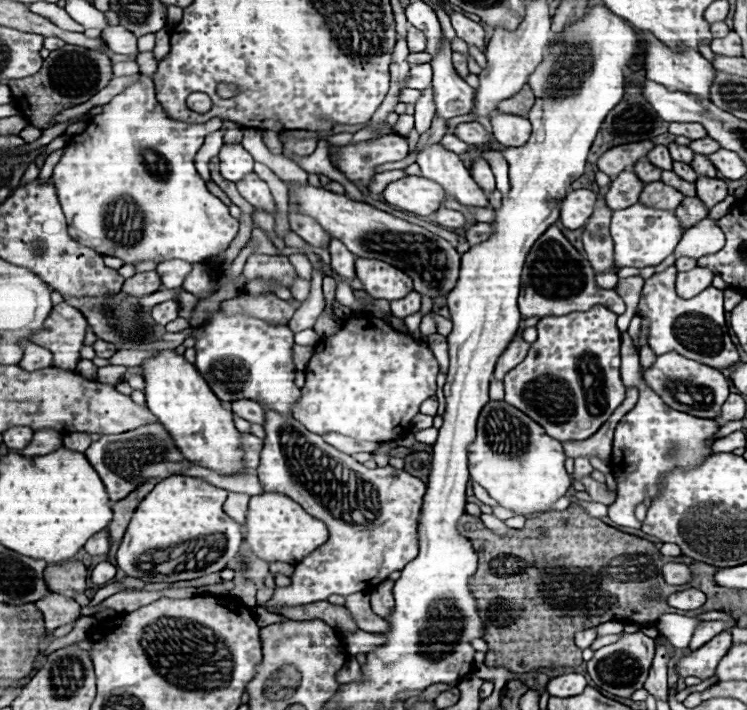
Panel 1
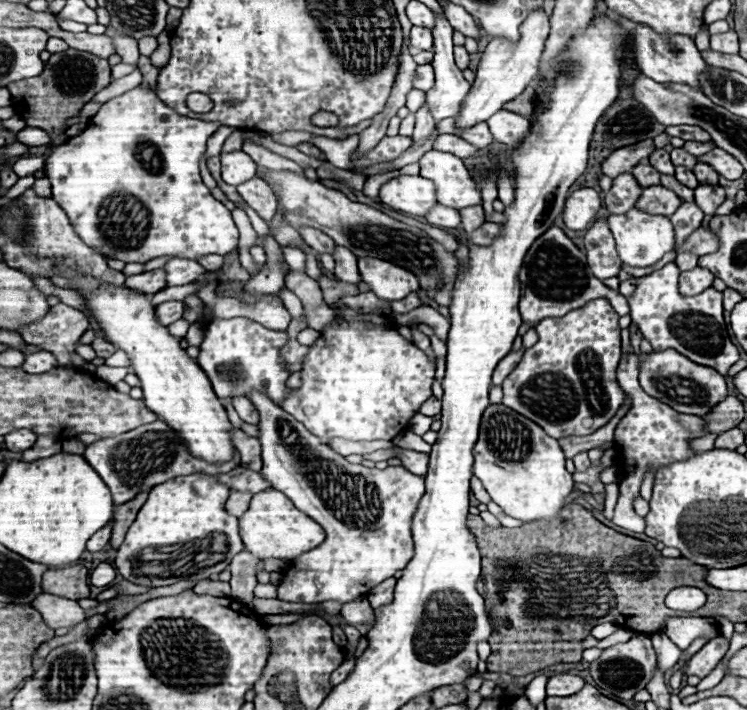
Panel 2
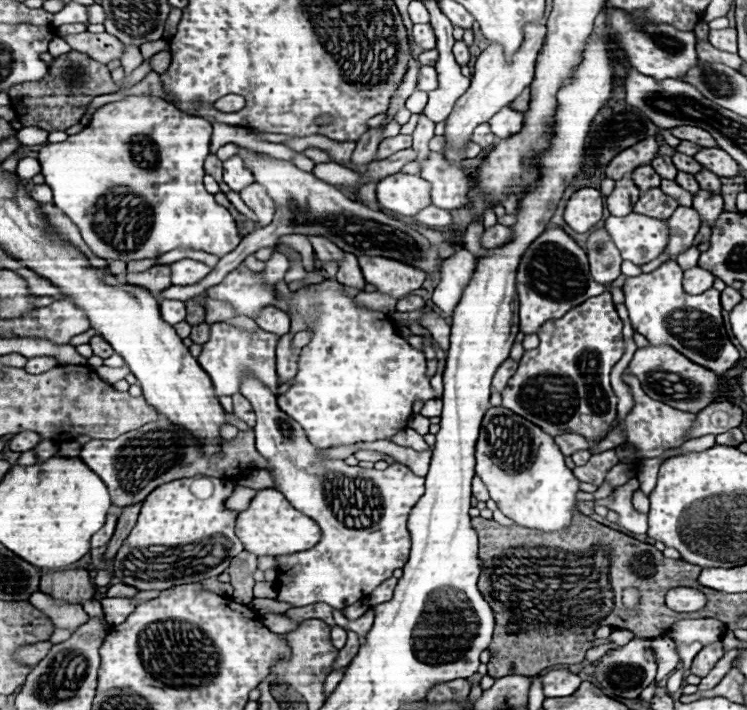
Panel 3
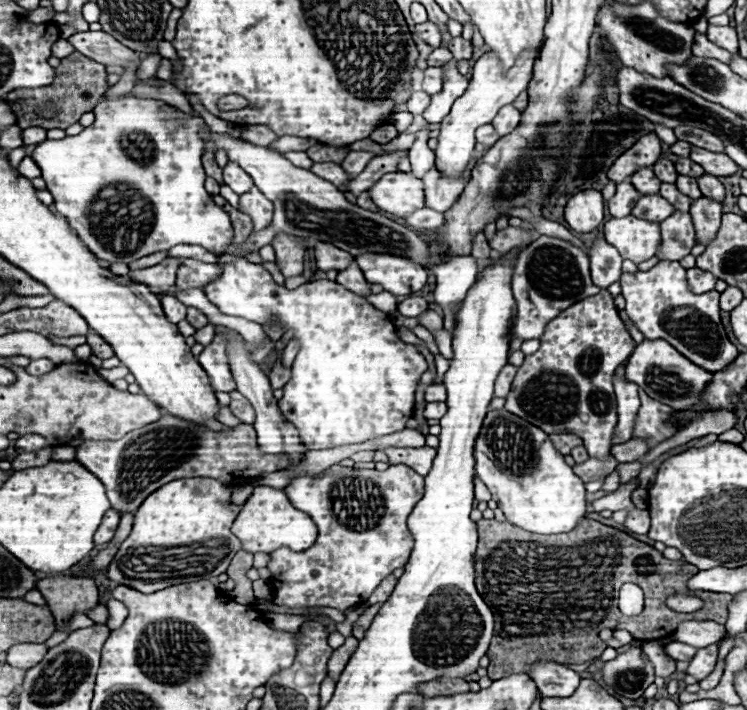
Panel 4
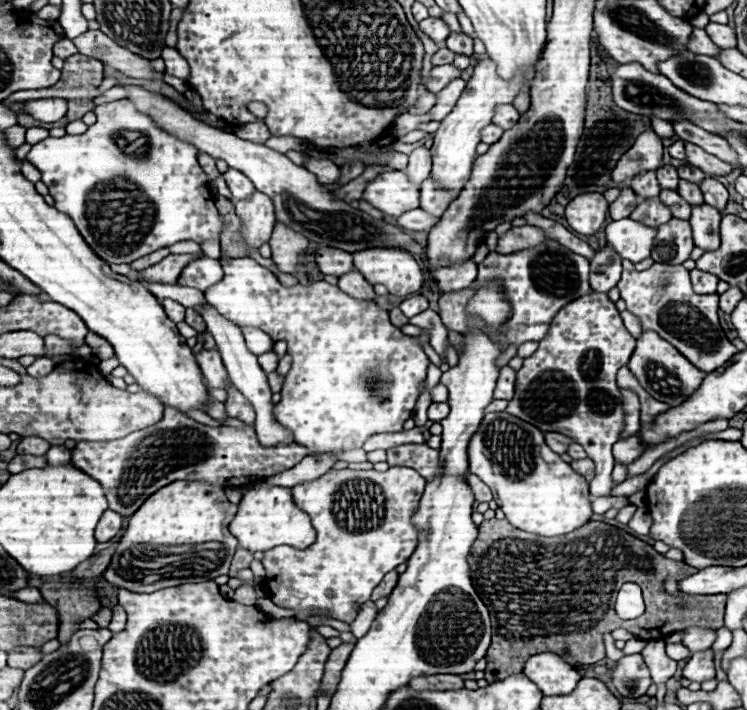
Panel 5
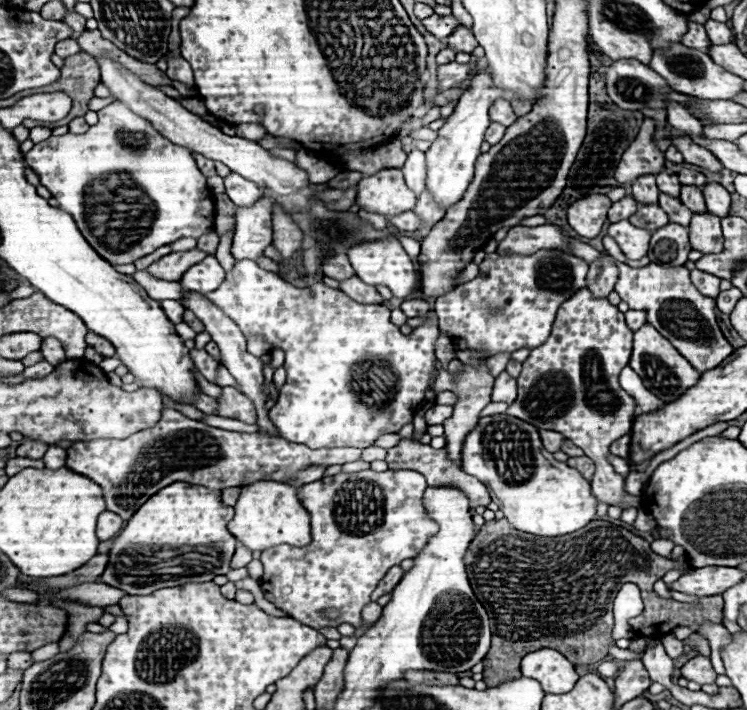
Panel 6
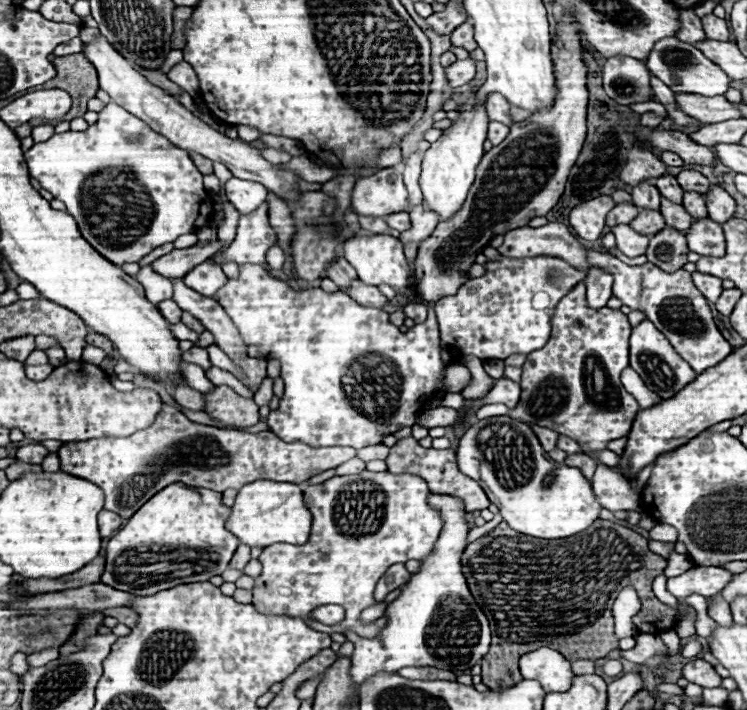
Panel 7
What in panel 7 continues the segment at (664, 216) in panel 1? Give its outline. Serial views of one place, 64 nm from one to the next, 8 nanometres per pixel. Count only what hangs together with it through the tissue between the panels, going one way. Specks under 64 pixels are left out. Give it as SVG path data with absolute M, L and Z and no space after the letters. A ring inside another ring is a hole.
M616 226L612 228L614 236L616 236L616 248L626 254L628 258L636 258L642 256L648 248L648 236L640 236L638 232L634 232L630 226Z

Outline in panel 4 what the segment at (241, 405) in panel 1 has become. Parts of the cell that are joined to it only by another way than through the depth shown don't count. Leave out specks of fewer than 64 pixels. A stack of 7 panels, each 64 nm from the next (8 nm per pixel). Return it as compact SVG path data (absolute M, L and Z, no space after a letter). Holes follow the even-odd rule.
M232 392L230 394L230 410L232 414L244 422L244 424L254 424L254 408L248 404L248 400L240 394L240 392Z

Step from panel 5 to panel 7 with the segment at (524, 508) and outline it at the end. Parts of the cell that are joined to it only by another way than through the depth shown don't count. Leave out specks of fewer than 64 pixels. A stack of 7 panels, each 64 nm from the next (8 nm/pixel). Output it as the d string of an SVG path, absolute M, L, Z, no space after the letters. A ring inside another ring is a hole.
M508 416L476 420L456 448L458 470L476 480L490 502L498 502L502 518L512 530L534 538L568 538L586 530L598 516L598 504L590 482L578 468L554 462L542 450L528 424Z

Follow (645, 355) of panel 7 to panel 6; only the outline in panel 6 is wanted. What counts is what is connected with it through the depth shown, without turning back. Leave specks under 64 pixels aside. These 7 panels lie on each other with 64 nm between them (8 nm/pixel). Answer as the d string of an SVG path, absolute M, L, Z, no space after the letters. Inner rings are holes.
M644 324L642 328L638 328L634 332L634 348L632 348L632 356L630 356L630 368L644 380L644 386L664 402L676 400L700 378L700 372L696 372L688 364L688 360L684 360L676 352L676 348L672 348L672 344L668 340L664 340L664 336L660 336L660 332L656 332L650 324Z

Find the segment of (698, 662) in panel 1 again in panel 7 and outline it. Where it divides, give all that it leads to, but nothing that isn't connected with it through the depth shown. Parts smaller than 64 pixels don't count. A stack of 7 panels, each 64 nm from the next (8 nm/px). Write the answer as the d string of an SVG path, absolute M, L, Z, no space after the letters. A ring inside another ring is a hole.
M694 660L694 662L686 664L684 678L702 688L720 688L722 686L722 676L718 676L714 666L710 666L706 660Z

